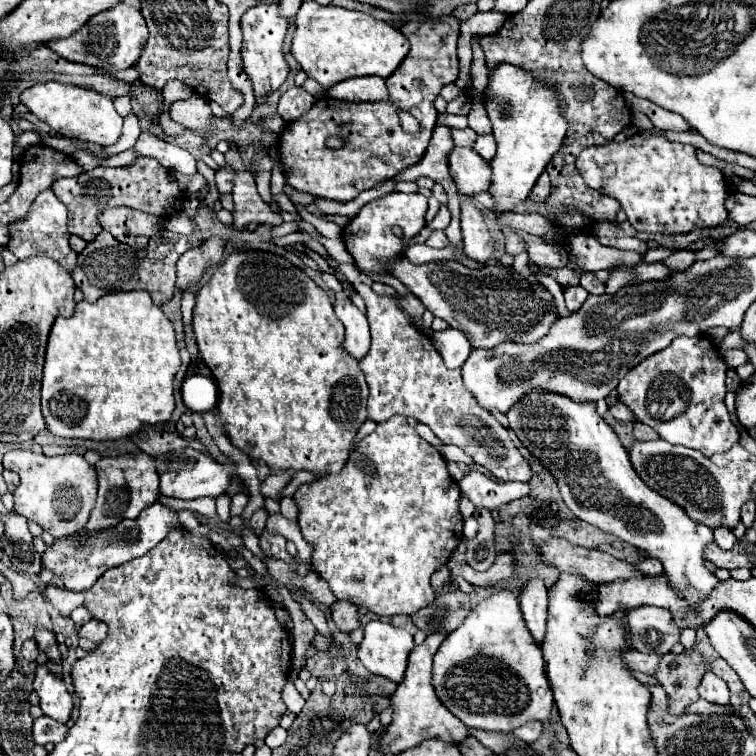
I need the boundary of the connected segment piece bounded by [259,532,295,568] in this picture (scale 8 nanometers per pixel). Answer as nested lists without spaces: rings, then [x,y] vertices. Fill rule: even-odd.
[[[263,532],[259,536],[259,546],[265,554],[269,554],[273,558],[279,558],[279,560],[285,560],[285,562],[291,564],[291,568],[295,568],[291,556],[285,550],[285,538],[283,536],[271,536],[271,532]]]

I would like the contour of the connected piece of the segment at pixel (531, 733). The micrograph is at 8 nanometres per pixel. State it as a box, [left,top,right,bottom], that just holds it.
[513,724,543,744]

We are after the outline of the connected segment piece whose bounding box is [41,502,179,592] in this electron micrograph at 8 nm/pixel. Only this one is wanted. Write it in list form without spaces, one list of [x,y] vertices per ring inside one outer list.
[[[155,502],[155,504],[147,506],[145,510],[141,510],[141,514],[137,518],[121,520],[121,524],[117,524],[113,528],[93,530],[93,532],[83,530],[81,534],[69,534],[69,536],[55,538],[55,542],[49,544],[45,548],[45,552],[41,554],[41,564],[43,564],[43,570],[49,570],[55,576],[63,578],[65,588],[79,592],[79,590],[91,588],[95,584],[95,580],[107,568],[125,564],[137,556],[143,556],[153,546],[157,546],[167,536],[171,526],[179,526],[175,512],[169,510],[167,506]]]

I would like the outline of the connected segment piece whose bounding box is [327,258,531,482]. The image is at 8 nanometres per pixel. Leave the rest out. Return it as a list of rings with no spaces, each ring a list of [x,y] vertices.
[[[327,258],[327,264],[345,274],[367,304],[371,348],[367,356],[359,360],[359,368],[369,384],[369,418],[373,422],[385,422],[393,414],[411,416],[427,424],[443,444],[455,444],[465,450],[475,464],[489,470],[495,478],[505,482],[529,482],[531,468],[511,442],[507,430],[491,412],[481,410],[471,392],[463,386],[461,370],[445,366],[441,354],[433,348],[431,338],[413,326],[409,314],[397,304],[397,300],[393,296],[377,296],[367,284],[359,282],[359,272],[353,264],[343,264],[333,258]]]

